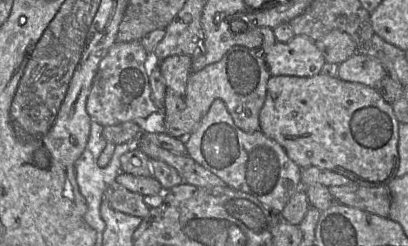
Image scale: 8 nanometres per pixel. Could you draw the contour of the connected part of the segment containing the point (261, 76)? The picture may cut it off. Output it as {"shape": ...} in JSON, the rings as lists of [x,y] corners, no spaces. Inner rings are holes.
{"shape":[[[251,28],[247,32],[262,34],[261,47],[251,49],[235,45],[219,61],[192,73],[188,78],[183,97],[186,107],[179,115],[165,116],[165,134],[176,138],[189,136],[198,127],[216,99],[224,102],[235,124],[241,130],[248,133],[260,130],[259,113],[265,101],[267,82],[272,76],[265,63],[265,52],[277,40],[272,28]]]}

